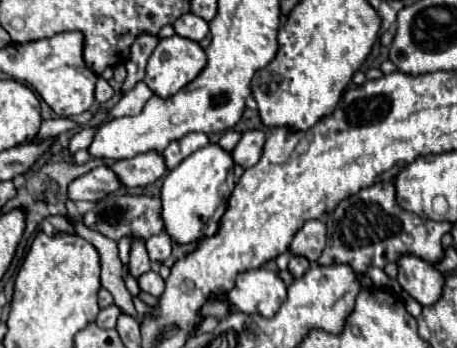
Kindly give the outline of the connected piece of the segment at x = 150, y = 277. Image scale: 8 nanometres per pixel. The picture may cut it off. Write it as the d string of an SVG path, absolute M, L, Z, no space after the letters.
M154 270L142 274L142 276L138 278L138 286L140 286L144 292L148 292L148 294L152 294L152 296L156 296L156 298L162 296L162 292L164 292L164 280L162 280L162 276L160 276L158 272L154 272Z

